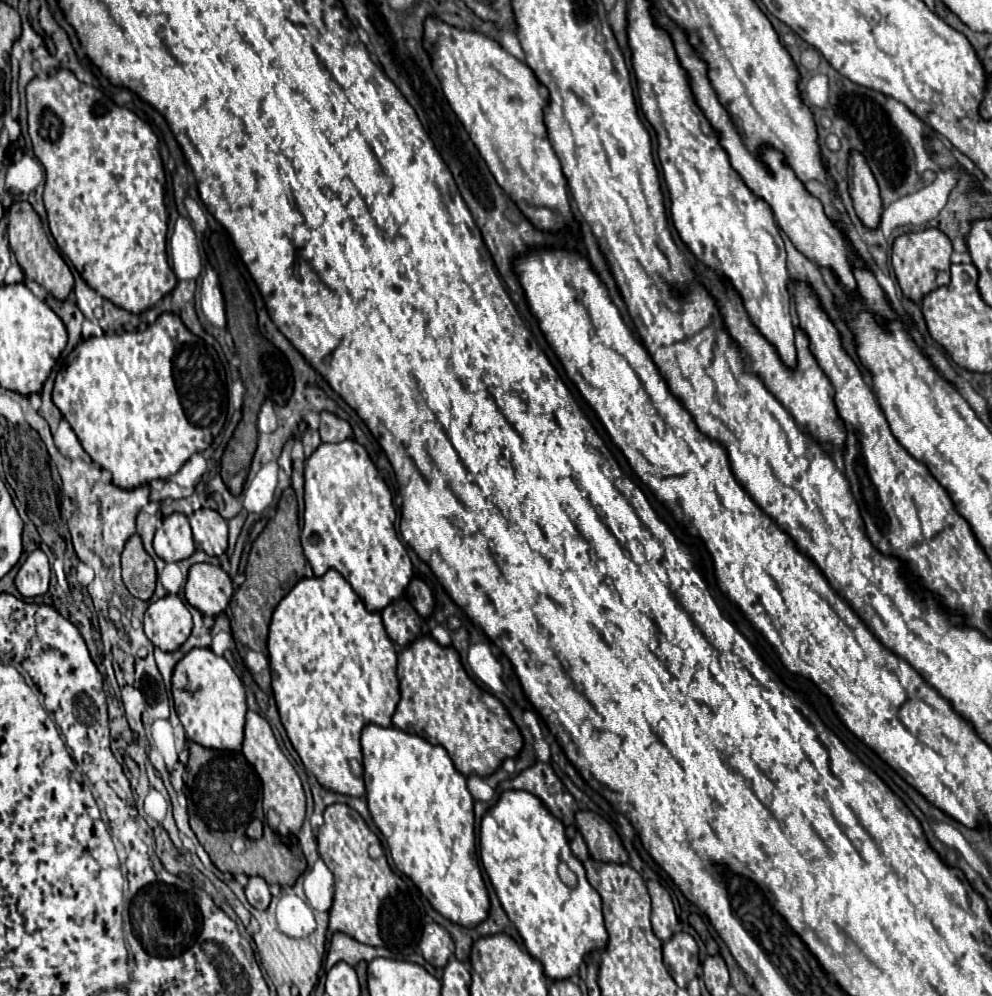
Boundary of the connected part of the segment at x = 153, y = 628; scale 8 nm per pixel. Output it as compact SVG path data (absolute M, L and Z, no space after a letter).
M164 596L150 604L144 616L148 640L162 652L178 650L192 632L192 614L178 596Z

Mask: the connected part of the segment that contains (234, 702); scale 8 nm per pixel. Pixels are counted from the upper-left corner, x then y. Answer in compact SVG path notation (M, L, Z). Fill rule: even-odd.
M210 648L190 650L172 674L172 696L186 736L212 750L240 750L246 722L246 692L232 666Z

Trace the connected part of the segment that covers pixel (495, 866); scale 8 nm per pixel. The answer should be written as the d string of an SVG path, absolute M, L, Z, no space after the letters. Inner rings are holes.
M514 790L502 792L498 802L482 818L480 856L484 870L490 876L490 882L502 902L502 908L506 910L510 922L520 932L528 954L544 966L546 978L568 980L570 976L576 976L580 972L580 962L584 962L588 954L606 948L608 934L602 920L602 900L598 892L590 886L582 862L570 850L570 844L564 834L564 824L554 816L550 816L546 808L542 808L542 800L534 800L530 792L514 792ZM560 862L566 862L568 868L578 876L576 888L568 888L560 882L556 872Z

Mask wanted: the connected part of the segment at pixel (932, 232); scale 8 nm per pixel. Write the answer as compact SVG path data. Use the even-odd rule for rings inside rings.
M926 228L922 232L910 232L902 234L894 240L892 246L892 268L896 272L896 280L902 288L902 294L920 304L920 300L950 282L950 254L952 254L952 244L948 236L936 228Z

